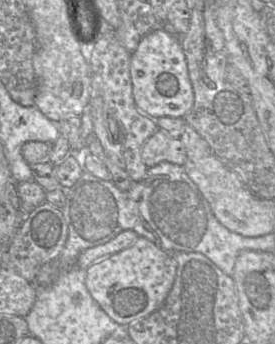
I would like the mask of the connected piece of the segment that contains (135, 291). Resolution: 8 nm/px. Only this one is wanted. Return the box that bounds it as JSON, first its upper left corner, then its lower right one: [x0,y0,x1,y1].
[85,236,175,325]

